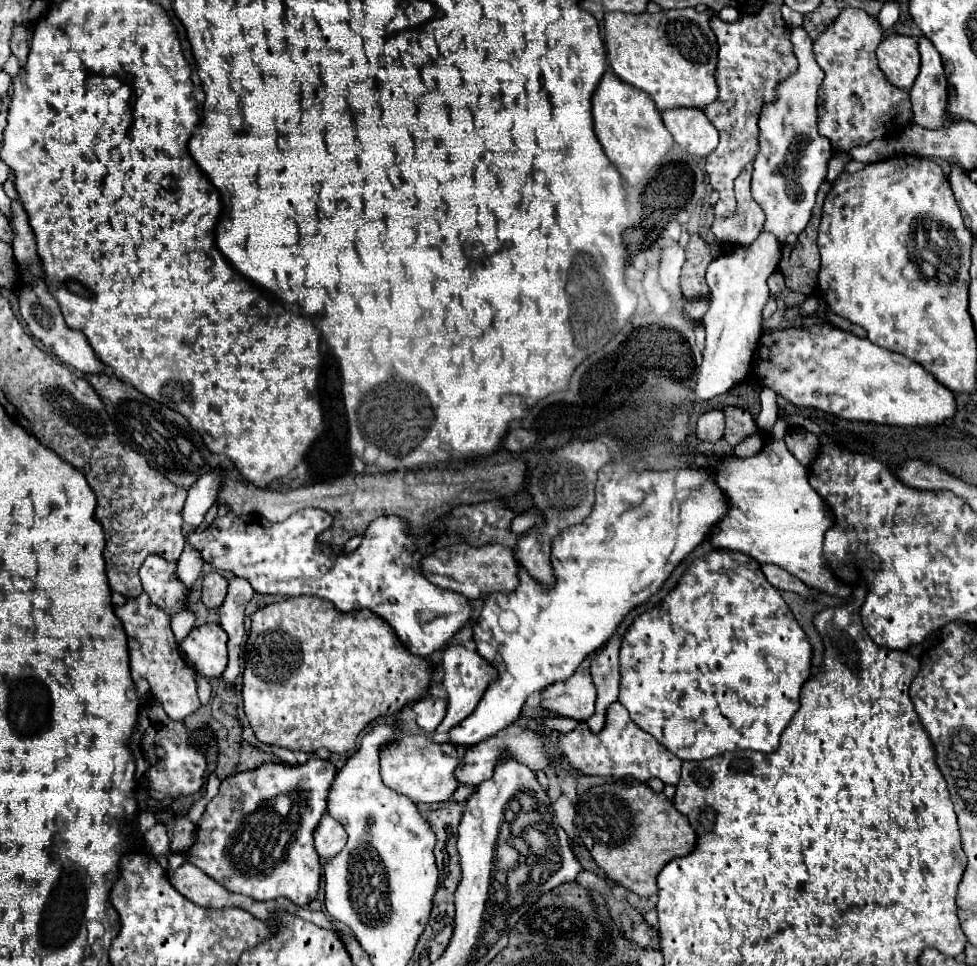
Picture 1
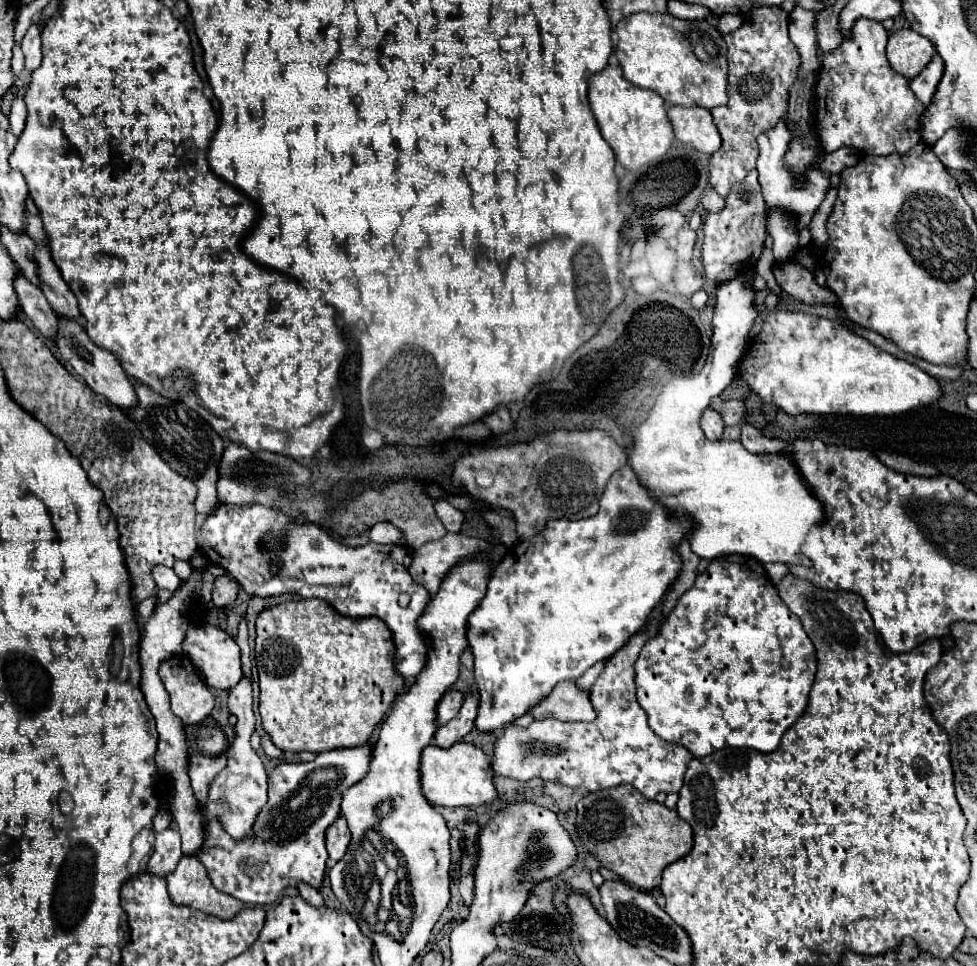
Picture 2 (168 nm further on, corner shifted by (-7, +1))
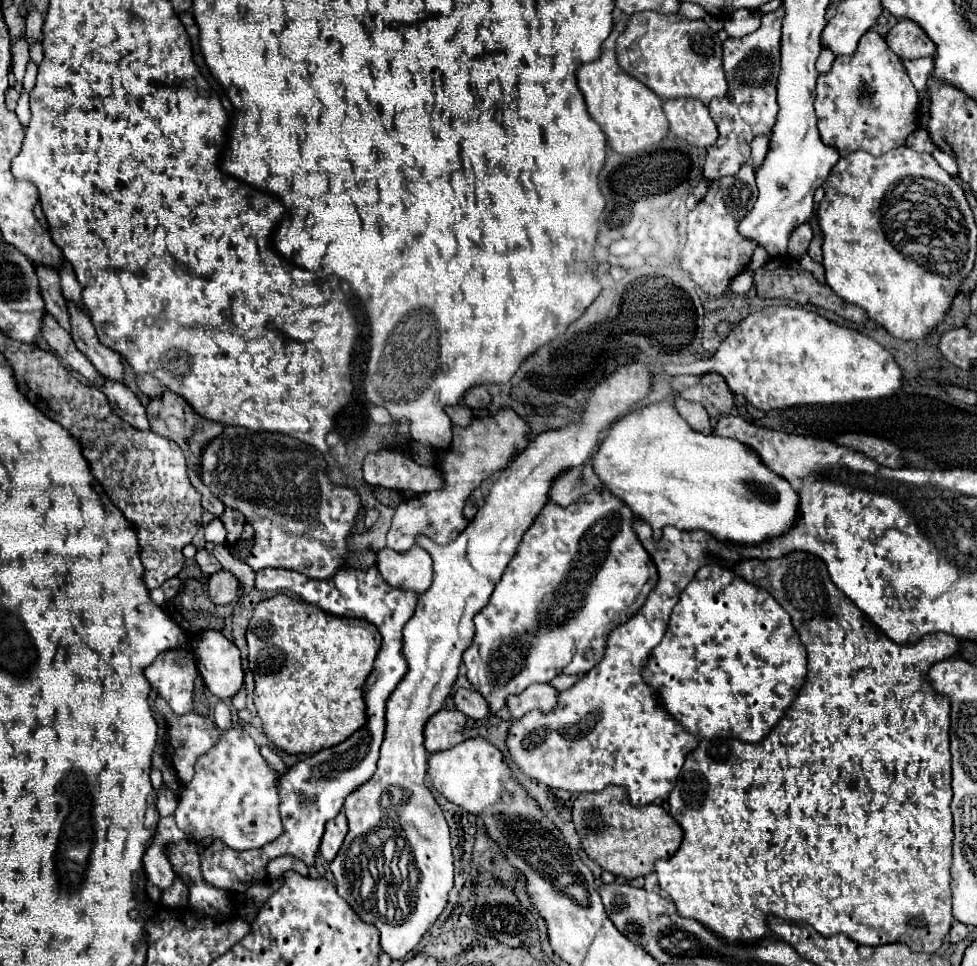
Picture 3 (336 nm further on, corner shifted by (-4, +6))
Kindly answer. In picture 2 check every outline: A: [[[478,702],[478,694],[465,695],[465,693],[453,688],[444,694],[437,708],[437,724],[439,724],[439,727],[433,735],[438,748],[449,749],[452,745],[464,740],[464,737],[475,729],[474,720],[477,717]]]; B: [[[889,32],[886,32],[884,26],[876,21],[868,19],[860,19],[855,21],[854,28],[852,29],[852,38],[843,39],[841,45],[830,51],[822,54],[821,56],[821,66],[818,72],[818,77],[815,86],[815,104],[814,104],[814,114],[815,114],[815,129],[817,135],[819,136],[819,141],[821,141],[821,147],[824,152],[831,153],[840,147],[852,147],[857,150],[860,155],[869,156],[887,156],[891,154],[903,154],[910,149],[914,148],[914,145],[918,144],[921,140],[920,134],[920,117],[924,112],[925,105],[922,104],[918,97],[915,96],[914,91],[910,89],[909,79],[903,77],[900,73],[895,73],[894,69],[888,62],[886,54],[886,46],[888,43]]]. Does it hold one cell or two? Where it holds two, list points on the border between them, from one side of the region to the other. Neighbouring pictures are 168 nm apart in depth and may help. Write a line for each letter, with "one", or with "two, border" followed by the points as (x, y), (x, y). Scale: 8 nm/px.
A: two, border (466, 695), (457, 714), (439, 725)
B: one

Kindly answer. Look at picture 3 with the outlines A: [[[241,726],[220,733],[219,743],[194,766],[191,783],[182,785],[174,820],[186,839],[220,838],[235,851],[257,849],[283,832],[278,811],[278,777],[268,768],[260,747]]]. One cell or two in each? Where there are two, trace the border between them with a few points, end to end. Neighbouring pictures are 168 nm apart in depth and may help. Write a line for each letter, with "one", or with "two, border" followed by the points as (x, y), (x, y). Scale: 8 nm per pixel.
A: one

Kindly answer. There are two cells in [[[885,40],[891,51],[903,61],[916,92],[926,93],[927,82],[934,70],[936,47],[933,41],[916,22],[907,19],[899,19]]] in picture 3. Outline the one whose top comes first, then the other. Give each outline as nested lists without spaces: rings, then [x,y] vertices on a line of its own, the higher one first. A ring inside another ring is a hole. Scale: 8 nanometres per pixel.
[[[907,19],[899,21],[885,36],[891,51],[902,61],[926,58],[936,54],[933,41],[916,22]]]
[[[934,56],[906,60],[903,61],[903,64],[913,86],[915,86],[916,92],[920,94],[926,93],[927,82],[932,77],[934,70]]]

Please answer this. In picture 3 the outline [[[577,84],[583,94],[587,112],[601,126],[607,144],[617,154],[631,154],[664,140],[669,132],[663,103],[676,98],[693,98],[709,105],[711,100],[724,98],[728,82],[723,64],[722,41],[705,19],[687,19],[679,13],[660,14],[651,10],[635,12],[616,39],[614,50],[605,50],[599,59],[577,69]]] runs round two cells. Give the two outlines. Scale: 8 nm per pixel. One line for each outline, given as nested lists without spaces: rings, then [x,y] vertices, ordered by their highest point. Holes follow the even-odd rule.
[[[651,10],[635,12],[629,18],[621,35],[616,39],[614,51],[621,69],[654,90],[664,101],[693,98],[709,105],[711,100],[724,98],[728,92],[722,41],[719,35],[709,28],[705,19],[687,19],[679,13],[660,14]]]
[[[605,50],[599,59],[577,69],[577,84],[583,94],[587,112],[601,126],[607,144],[617,154],[631,154],[664,140],[669,123],[663,110],[664,100],[643,82],[626,74],[619,66],[614,50]]]

